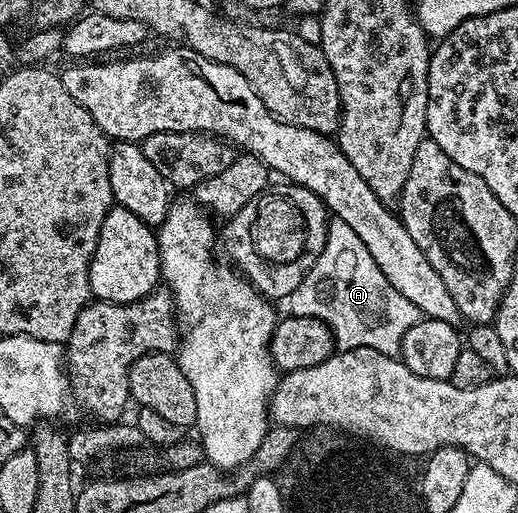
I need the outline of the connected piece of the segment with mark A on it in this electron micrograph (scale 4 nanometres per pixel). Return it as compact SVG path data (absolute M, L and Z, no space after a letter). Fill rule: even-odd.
M336 218L327 224L327 240L321 257L317 257L301 285L293 289L290 303L291 315L320 319L333 328L335 346L339 351L364 347L392 357L399 354L401 337L405 337L421 317L417 305L401 297L401 293L385 281L385 273L377 269L377 261L373 261L373 257L369 257L369 249L361 245L361 237L357 237L345 221ZM359 322L364 325L359 325Z

